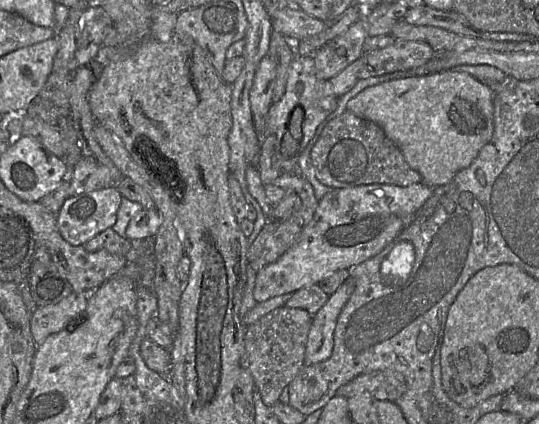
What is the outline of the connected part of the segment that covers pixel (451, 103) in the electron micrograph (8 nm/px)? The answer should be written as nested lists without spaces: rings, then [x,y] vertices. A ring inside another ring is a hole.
[[[444,71],[368,87],[349,100],[347,110],[379,125],[400,149],[410,167],[421,175],[421,183],[434,188],[449,183],[459,171],[469,167],[491,140],[494,132],[493,99],[492,89],[472,75]]]

